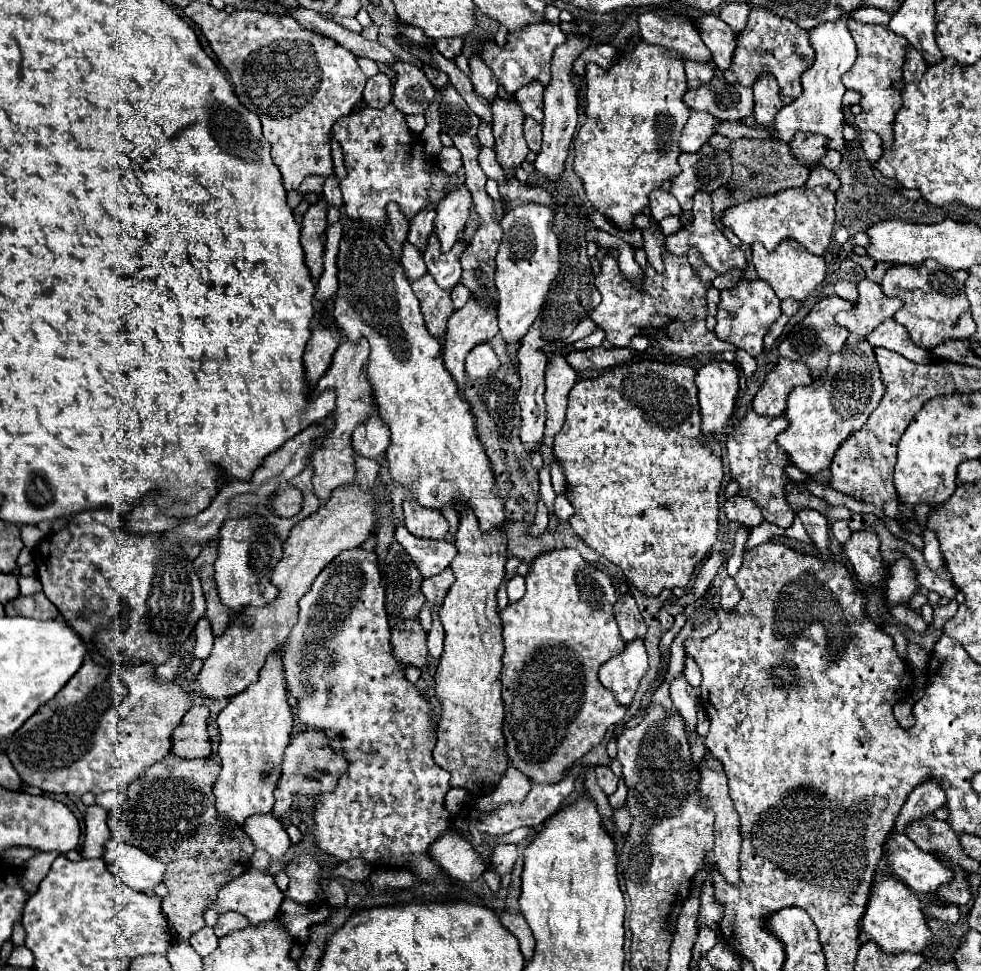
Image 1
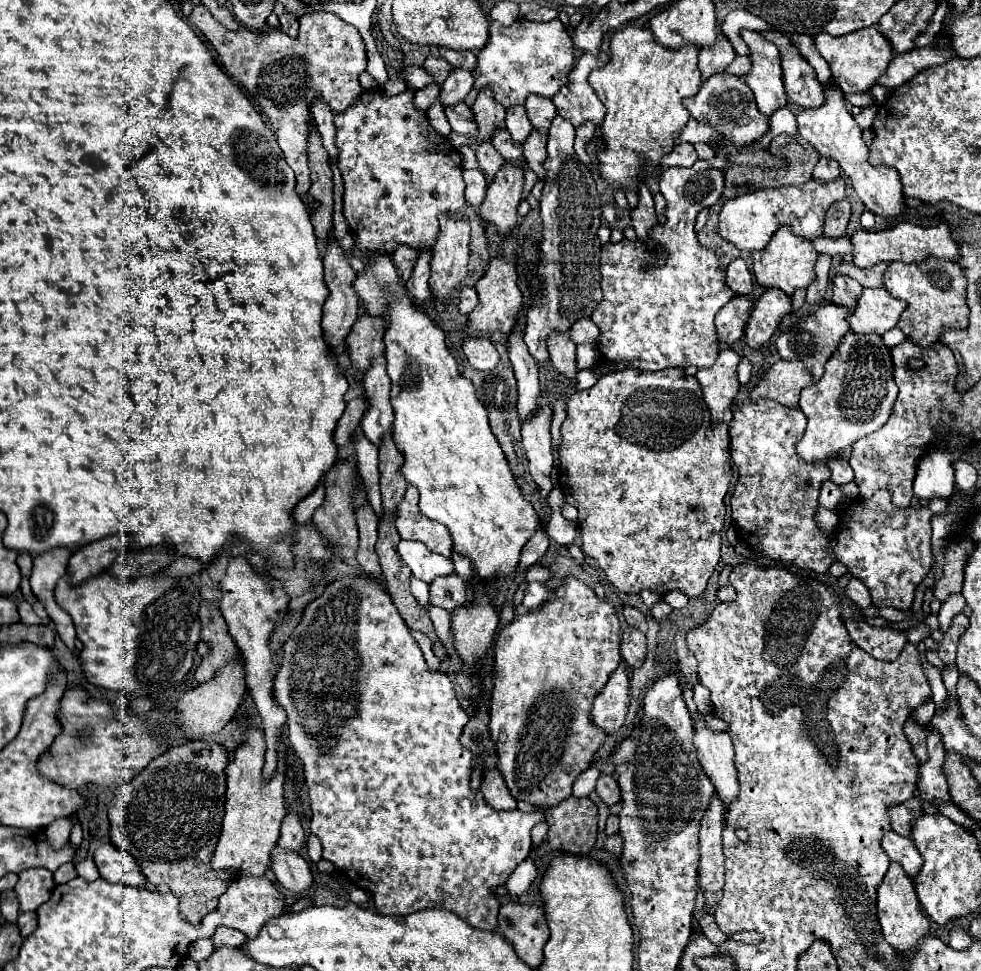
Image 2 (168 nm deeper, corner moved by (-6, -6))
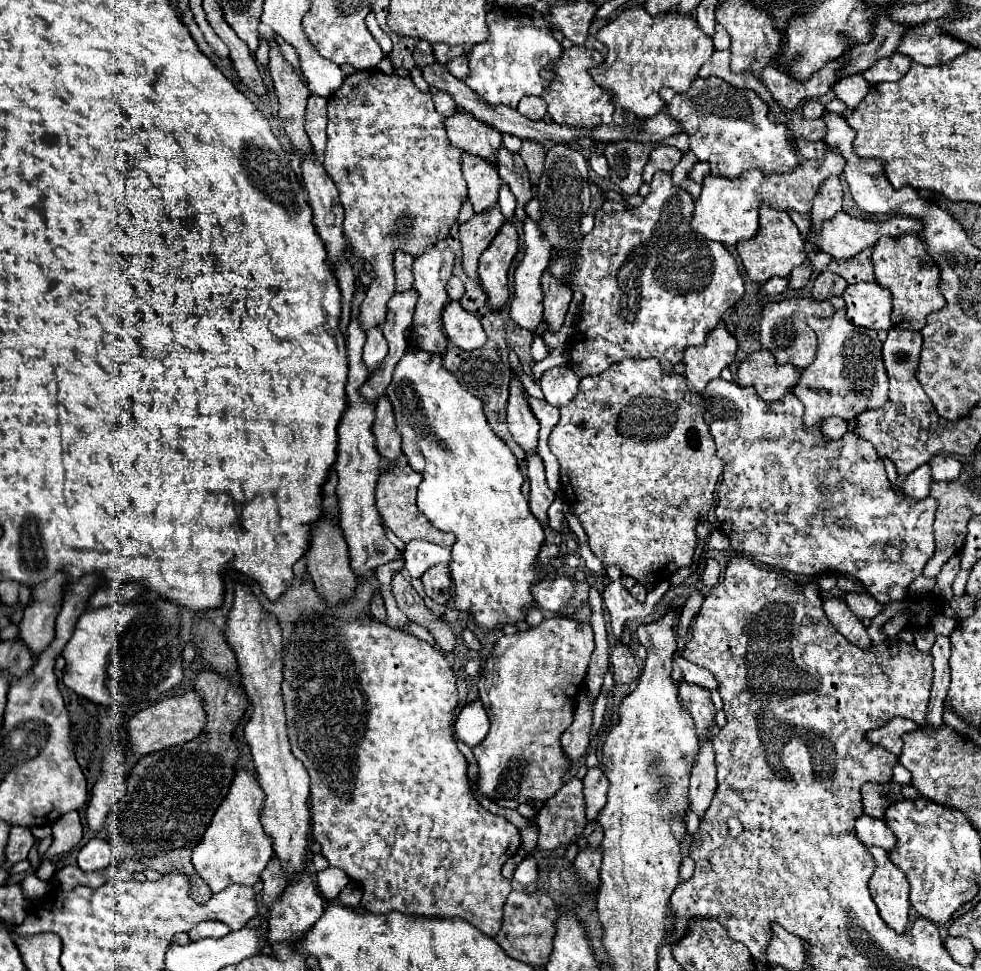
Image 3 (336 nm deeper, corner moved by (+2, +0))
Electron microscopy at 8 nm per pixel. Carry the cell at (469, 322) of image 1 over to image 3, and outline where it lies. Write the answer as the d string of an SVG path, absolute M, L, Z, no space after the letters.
M504 221L490 247L480 257L480 283L488 295L490 309L500 309L508 301L508 269L518 253L518 231Z

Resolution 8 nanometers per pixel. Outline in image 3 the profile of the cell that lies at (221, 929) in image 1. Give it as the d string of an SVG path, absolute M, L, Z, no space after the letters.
M204 921L200 925L196 925L188 937L190 941L198 941L198 939L204 939L204 937L224 937L228 935L230 929L224 925L224 923L218 923L218 921Z

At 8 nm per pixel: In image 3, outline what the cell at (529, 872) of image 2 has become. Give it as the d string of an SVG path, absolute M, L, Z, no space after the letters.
M526 857L526 859L518 865L518 869L516 869L516 873L514 873L514 879L520 881L520 883L524 883L524 885L536 881L536 879L538 879L536 859L534 859L534 857Z

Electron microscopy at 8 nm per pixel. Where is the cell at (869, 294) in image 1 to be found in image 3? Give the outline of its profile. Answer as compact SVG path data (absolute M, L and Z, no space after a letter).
M854 283L844 291L844 301L848 307L848 321L858 327L868 327L874 331L890 329L892 295L888 289L872 283Z

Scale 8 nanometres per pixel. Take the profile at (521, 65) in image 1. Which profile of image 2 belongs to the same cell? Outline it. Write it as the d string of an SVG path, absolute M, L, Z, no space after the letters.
M516 19L510 27L502 27L492 21L490 39L486 47L478 53L478 63L472 71L474 87L490 87L494 99L504 107L524 105L528 93L538 93L552 99L560 87L566 83L568 73L574 67L572 39L568 37L560 19L548 23L534 23L526 19Z

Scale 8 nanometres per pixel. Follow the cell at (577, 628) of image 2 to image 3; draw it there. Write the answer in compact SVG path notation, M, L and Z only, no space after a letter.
M566 617L544 619L542 625L532 627L528 631L518 631L516 635L504 635L496 643L494 653L486 661L486 667L478 681L480 701L490 717L490 731L486 739L472 749L478 761L476 787L484 797L498 803L500 807L516 809L520 803L526 803L528 799L546 801L560 791L570 771L570 761L564 757L564 751L560 749L560 735L570 727L576 707L576 699L572 699L574 693L568 695L568 689L578 691L584 685L592 651L592 627Z

